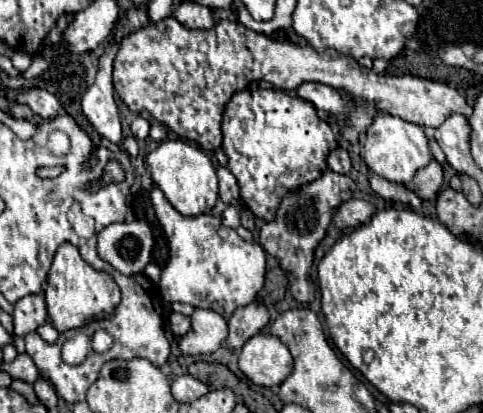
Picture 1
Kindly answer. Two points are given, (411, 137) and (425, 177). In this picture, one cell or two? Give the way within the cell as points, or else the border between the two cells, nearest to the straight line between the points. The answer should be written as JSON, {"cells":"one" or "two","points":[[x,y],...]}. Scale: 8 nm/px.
{"cells":"two","points":[[407,186],[413,180],[413,177],[416,175],[416,172],[420,170],[420,168],[425,168],[433,159]]}

